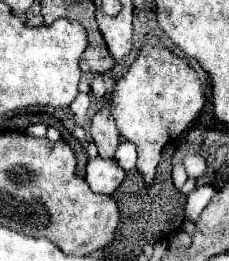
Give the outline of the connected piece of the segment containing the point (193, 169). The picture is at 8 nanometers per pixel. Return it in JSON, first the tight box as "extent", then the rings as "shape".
{"extent":[183,153,205,179],"shape":[[[199,153],[187,155],[185,161],[183,161],[183,165],[185,165],[187,175],[193,177],[193,179],[199,179],[199,177],[205,175],[205,159],[203,159],[203,155],[199,155]]]}

